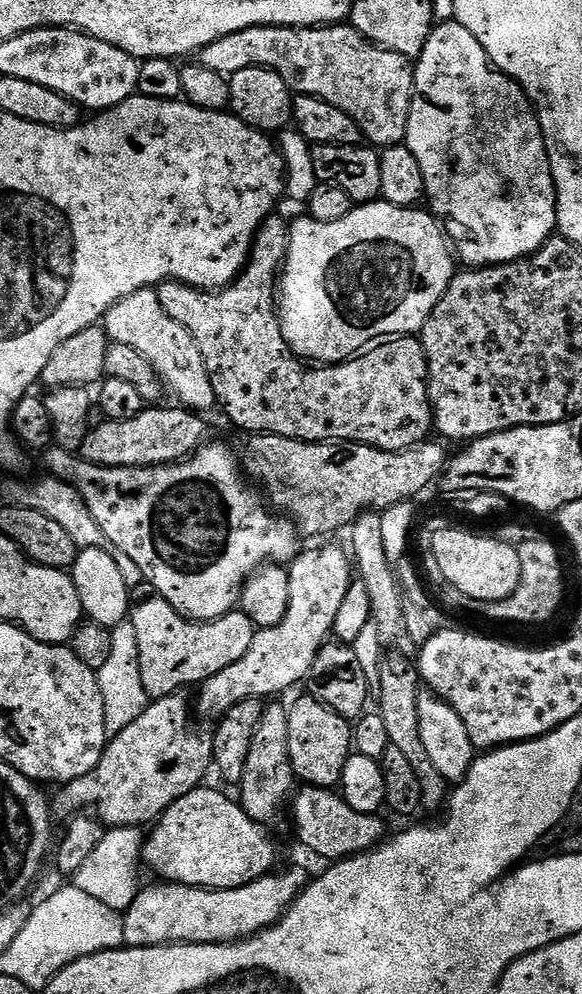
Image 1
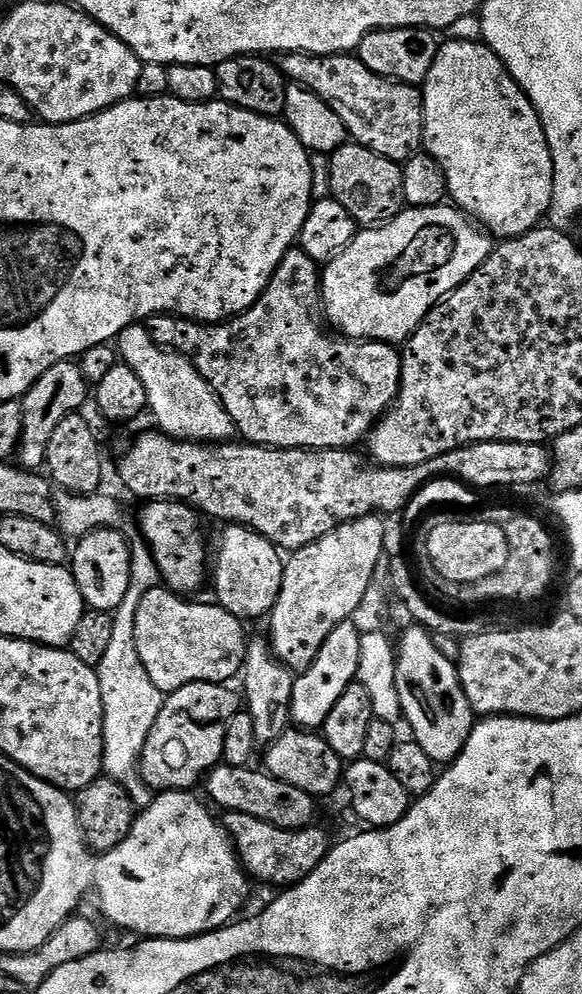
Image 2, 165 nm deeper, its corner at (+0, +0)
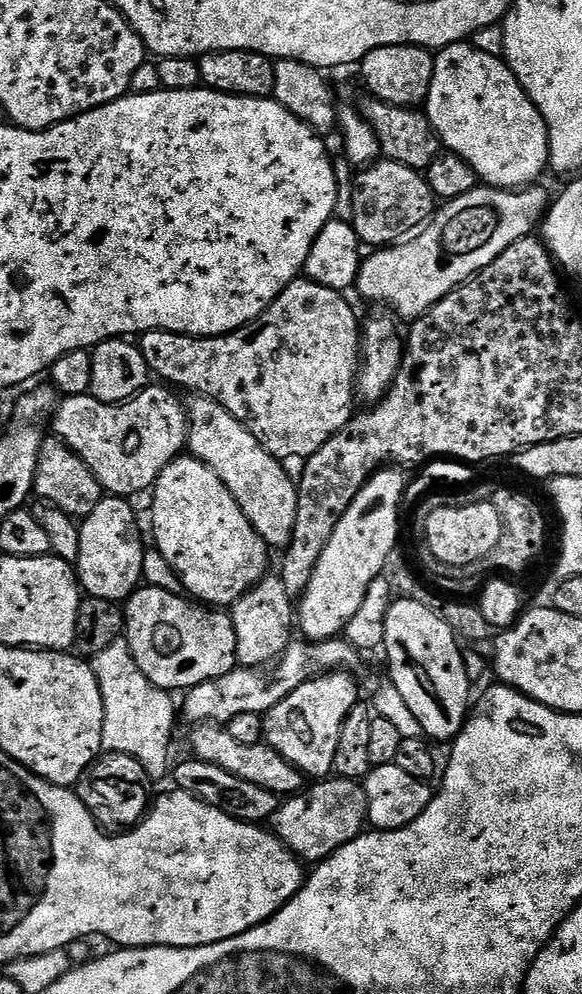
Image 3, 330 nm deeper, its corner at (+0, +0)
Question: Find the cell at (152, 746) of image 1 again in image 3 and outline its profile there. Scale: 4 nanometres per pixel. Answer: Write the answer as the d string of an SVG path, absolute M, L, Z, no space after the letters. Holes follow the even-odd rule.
M296 638L291 641L279 659L275 661L276 680L263 676L263 671L253 670L237 666L232 671L222 674L222 678L214 678L202 682L198 686L187 689L188 696L182 700L182 716L192 720L193 725L211 722L221 726L227 726L231 720L238 718L238 714L247 712L267 713L268 709L278 706L282 698L294 694L298 686L306 681L319 676L325 676L328 672L345 671L355 673L355 668L360 664L361 653L357 648L344 638L331 640L305 640Z

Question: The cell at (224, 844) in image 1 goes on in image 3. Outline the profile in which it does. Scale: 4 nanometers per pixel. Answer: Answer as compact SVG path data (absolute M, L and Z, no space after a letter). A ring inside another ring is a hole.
M324 778L311 788L289 796L277 807L270 821L271 831L301 861L319 862L332 856L339 848L357 840L365 831L368 803L360 780Z

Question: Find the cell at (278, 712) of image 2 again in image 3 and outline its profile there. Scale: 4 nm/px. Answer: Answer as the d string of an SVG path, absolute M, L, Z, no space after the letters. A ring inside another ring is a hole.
M270 574L259 581L230 610L235 626L237 663L241 667L257 669L279 659L293 639L294 600L277 575Z

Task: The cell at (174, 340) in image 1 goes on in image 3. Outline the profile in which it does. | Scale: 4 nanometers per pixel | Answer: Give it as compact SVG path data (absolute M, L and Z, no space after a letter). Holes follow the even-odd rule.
M193 395L187 401L188 443L187 451L201 460L234 494L234 502L242 506L242 514L254 526L254 530L272 550L287 548L294 534L294 518L298 514L298 484L288 477L283 463L270 453L250 434L250 430L234 414L230 414L218 402L208 396Z

